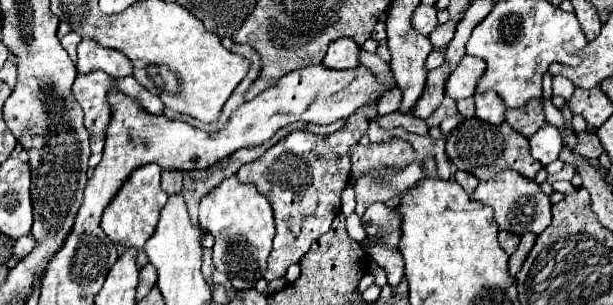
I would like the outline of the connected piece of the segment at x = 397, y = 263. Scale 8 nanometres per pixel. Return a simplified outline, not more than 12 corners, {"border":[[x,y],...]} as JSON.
{"border":[[365,245],[397,287],[403,277],[403,257],[385,245]]}

